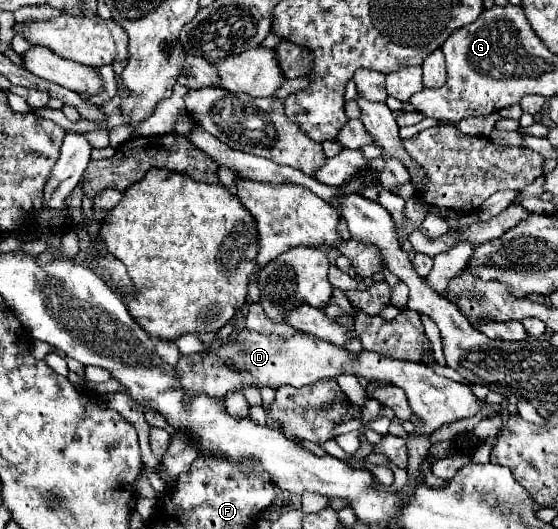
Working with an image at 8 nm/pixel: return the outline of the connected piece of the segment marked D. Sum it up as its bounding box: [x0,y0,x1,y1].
[173,328,483,490]

